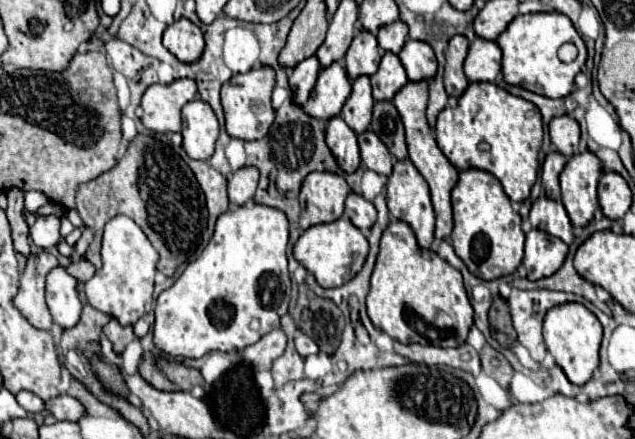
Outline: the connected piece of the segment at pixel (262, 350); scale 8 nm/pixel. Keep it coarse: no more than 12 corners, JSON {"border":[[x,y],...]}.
{"border":[[280,326],[256,344],[240,350],[256,370],[270,370],[284,354],[286,334]]}

